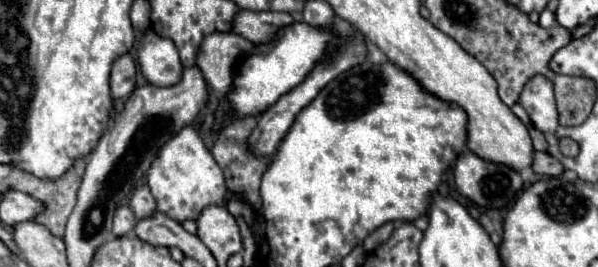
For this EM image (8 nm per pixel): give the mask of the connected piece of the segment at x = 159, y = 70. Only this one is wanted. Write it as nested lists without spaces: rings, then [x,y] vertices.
[[[149,29],[141,41],[141,47],[139,47],[139,67],[141,67],[141,73],[145,75],[145,79],[157,87],[171,87],[175,83],[181,81],[181,73],[183,73],[183,65],[179,61],[179,53],[173,45],[171,39],[163,39],[159,37],[153,29]]]

